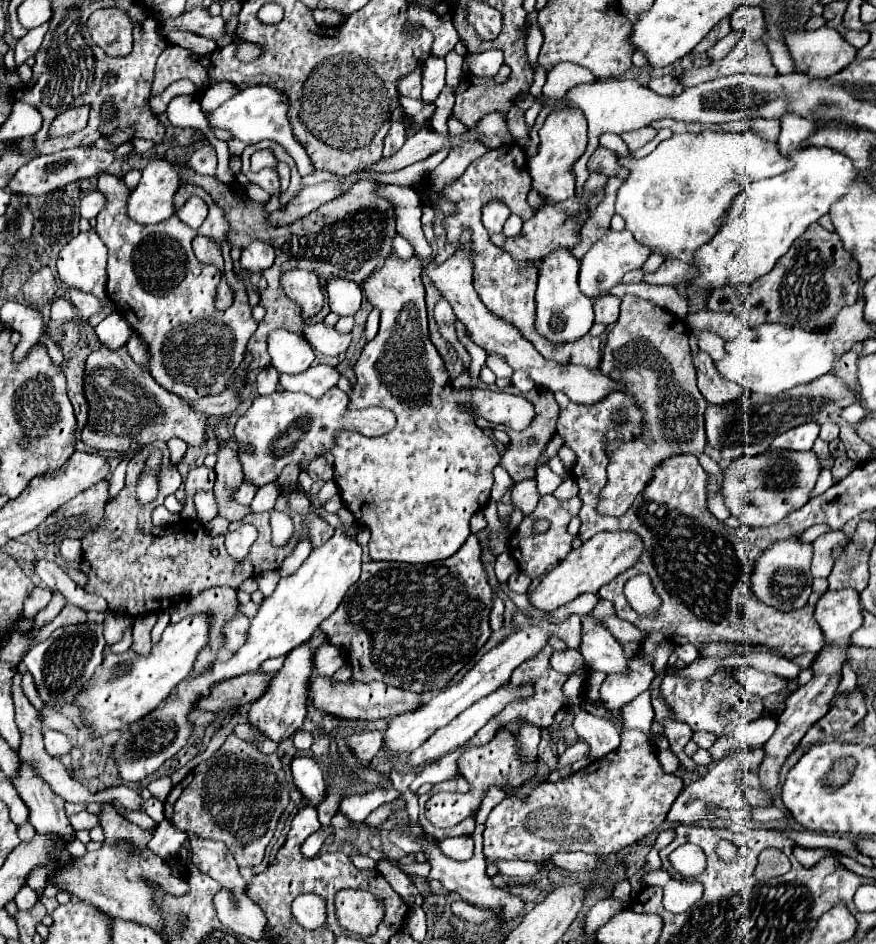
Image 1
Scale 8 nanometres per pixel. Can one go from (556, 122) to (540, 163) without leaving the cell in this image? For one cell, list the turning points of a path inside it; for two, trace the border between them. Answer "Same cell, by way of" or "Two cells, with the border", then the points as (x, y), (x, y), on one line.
Same cell, by way of (555, 145)

